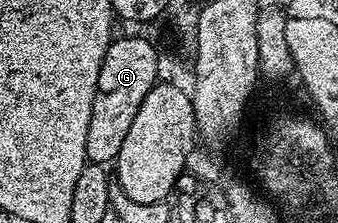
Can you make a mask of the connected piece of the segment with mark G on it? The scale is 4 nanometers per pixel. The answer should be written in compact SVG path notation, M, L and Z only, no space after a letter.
M116 37L111 47L105 52L105 60L101 60L101 76L97 76L97 92L93 96L93 112L89 116L89 132L85 136L85 152L88 163L111 164L121 152L121 144L133 125L137 116L137 108L141 108L141 100L149 96L149 92L160 81L159 54L155 46L147 38Z

